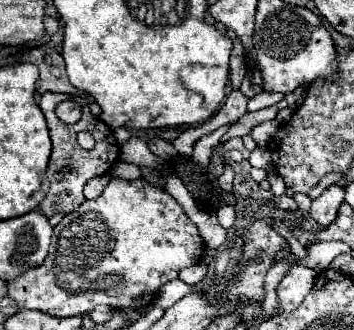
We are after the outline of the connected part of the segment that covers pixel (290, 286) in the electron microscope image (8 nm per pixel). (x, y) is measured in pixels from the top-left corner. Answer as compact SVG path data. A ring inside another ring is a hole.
M293 263L277 287L277 295L279 295L279 303L281 303L279 313L295 311L301 305L301 301L309 295L311 287L315 283L315 277L317 277L315 269L309 269L301 263Z

